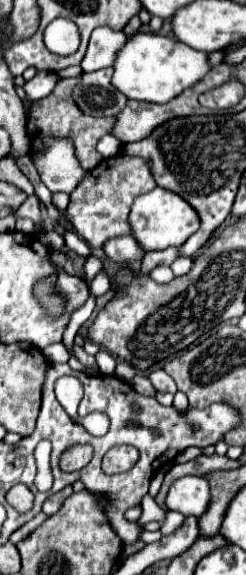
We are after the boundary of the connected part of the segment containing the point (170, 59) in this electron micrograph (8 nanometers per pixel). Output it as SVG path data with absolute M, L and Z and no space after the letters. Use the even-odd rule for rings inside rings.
M137 31L115 55L111 85L115 85L115 89L127 99L167 103L171 101L171 97L177 97L183 89L195 85L195 81L205 77L209 69L211 67L207 63L207 53L199 53L189 45L157 33Z

